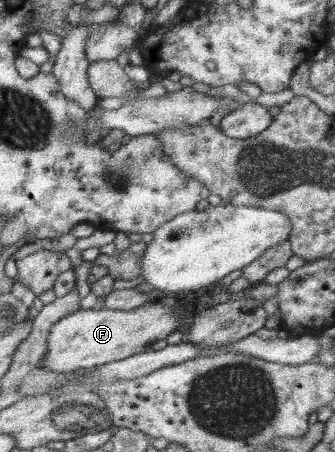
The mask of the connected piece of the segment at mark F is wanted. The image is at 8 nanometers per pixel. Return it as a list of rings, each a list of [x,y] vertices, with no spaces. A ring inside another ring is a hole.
[[[161,302],[145,303],[129,311],[105,307],[79,309],[50,327],[44,365],[39,369],[59,373],[76,372],[122,360],[144,352],[159,339],[175,333],[182,323],[185,323],[185,317],[178,312],[177,305],[171,308]]]

